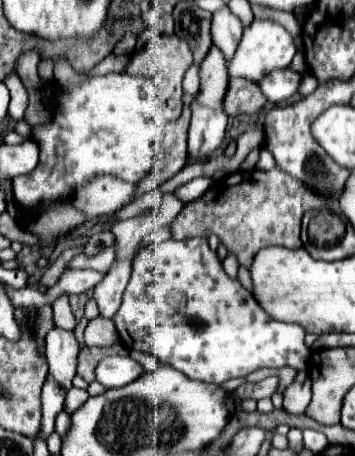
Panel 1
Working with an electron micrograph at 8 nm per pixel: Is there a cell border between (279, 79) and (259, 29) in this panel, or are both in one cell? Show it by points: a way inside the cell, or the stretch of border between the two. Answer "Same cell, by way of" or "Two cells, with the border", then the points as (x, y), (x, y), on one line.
Two cells, with the border (259, 83), (266, 74), (272, 73), (272, 70), (290, 67)

